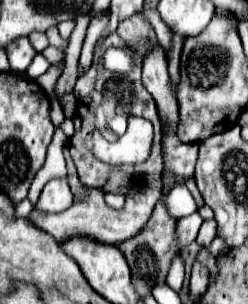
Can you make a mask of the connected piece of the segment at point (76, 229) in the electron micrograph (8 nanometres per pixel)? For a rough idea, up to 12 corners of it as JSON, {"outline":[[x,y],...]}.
{"outline":[[135,188],[113,210],[97,190],[59,214],[29,220],[59,244],[119,244],[143,230],[161,188]]}

